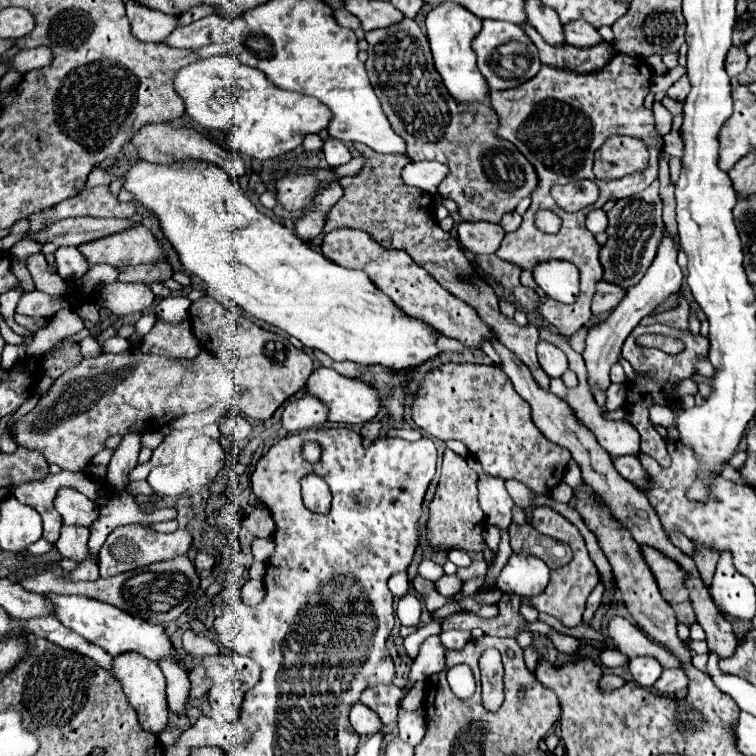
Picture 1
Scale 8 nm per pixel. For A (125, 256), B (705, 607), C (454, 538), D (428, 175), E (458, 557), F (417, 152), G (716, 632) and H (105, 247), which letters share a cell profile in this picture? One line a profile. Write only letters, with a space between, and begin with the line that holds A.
A H
B G
C
D
E
F

